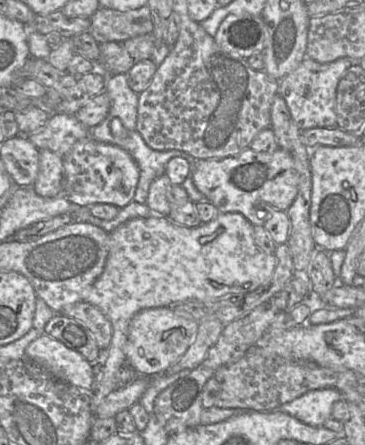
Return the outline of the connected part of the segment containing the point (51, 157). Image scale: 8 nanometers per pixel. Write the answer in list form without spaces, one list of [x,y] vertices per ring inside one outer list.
[[[40,149],[39,172],[33,184],[43,197],[63,195],[63,157],[48,149]]]

